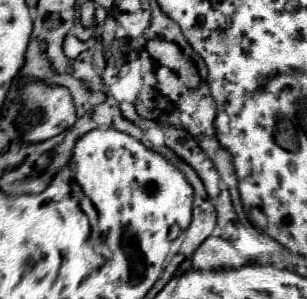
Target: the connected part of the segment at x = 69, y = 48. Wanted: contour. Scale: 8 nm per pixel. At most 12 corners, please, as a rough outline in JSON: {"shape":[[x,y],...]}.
{"shape":[[72,35],[63,41],[64,54],[75,59],[91,49],[97,36],[83,42]]}

